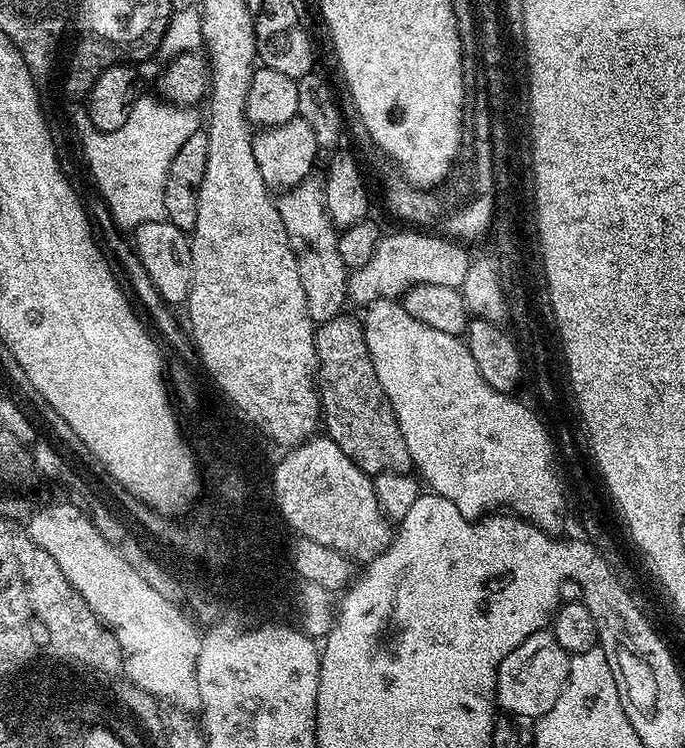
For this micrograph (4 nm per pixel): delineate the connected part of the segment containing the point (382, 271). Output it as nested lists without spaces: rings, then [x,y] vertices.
[[[424,230],[392,232],[381,235],[374,254],[361,266],[351,269],[348,277],[348,296],[351,303],[367,306],[379,300],[396,300],[403,297],[415,284],[433,284],[459,288],[466,278],[470,263],[464,246],[445,238],[443,235],[427,236]]]

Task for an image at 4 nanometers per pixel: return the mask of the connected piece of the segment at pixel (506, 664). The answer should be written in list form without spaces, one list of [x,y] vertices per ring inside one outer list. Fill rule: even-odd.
[[[550,630],[532,632],[506,658],[502,658],[496,669],[495,703],[505,708],[513,717],[545,716],[558,702],[560,690],[568,682],[568,661],[570,654],[562,648]]]

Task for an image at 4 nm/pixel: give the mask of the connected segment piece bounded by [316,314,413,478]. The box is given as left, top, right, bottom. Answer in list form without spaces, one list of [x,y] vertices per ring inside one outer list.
[[[341,314],[317,327],[316,383],[323,431],[363,472],[375,478],[381,472],[407,473],[413,467],[394,410],[374,374],[364,326],[357,317]]]

